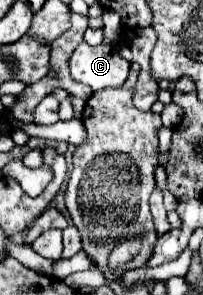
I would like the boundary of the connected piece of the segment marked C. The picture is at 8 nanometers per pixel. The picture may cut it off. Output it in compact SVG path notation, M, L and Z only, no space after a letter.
M86 42L76 46L68 64L72 78L90 86L92 90L120 88L126 82L130 68L130 62L120 56L116 46L88 46Z

